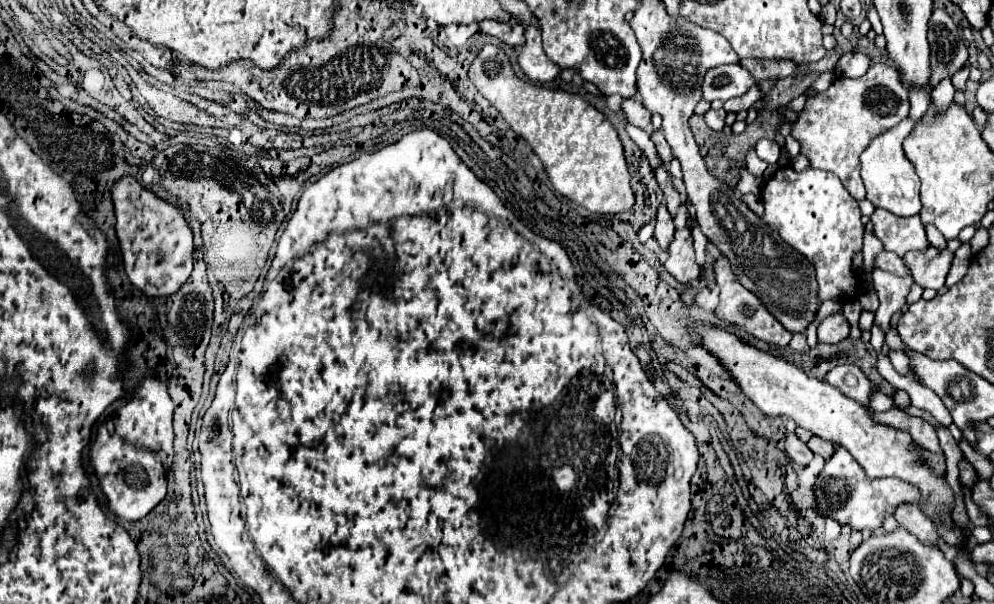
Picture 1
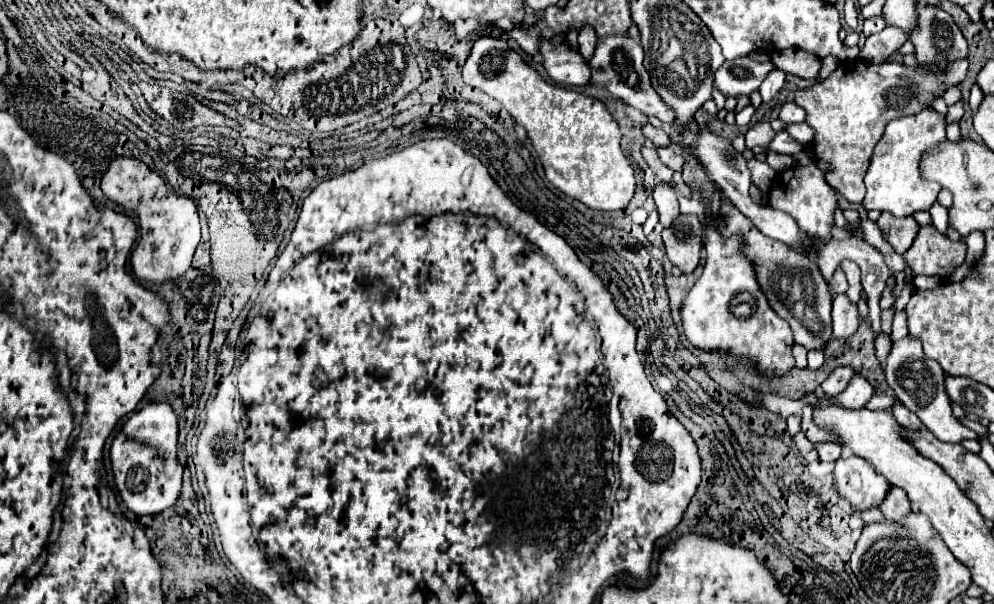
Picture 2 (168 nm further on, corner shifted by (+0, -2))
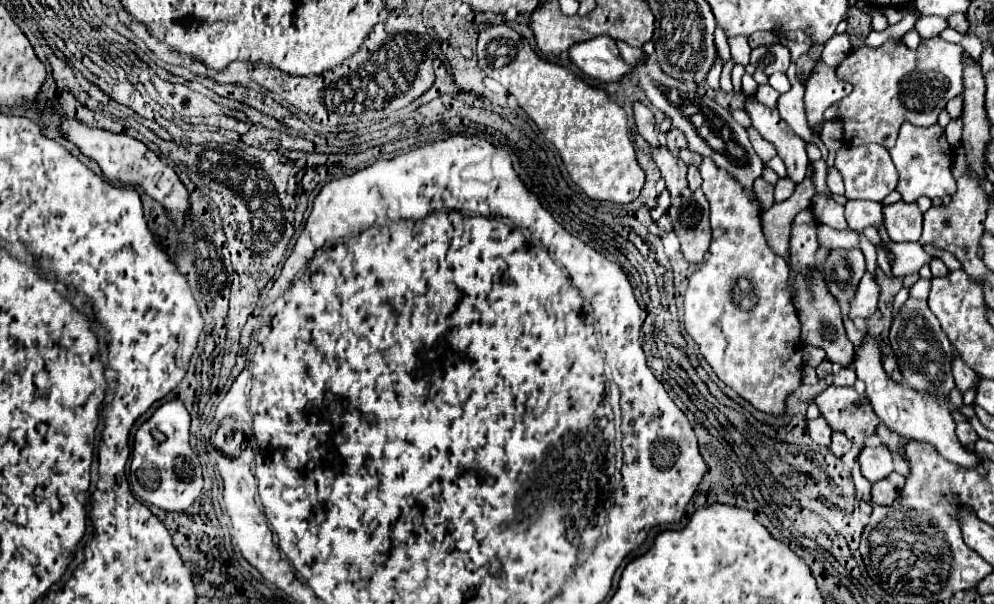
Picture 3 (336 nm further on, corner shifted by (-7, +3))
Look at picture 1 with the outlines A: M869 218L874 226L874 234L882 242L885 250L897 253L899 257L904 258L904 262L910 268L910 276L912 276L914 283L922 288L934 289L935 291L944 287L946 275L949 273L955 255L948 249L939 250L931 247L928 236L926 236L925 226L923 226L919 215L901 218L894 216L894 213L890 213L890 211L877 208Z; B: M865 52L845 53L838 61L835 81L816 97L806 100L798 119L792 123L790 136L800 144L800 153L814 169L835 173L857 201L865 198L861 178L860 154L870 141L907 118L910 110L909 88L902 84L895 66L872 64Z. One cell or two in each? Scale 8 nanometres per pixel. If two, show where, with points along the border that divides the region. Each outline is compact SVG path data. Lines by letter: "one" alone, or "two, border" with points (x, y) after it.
A: two, border (930, 247), (922, 250), (910, 250), (904, 257)
B: two, border (871, 66), (862, 76), (857, 78), (836, 78)

